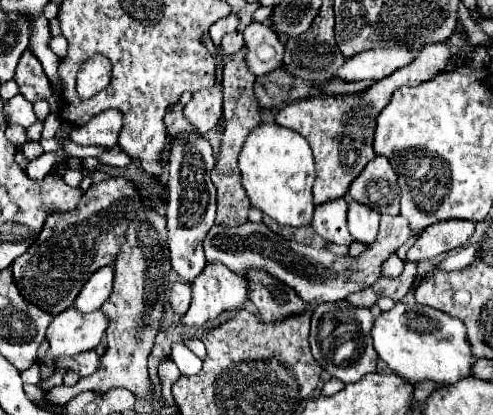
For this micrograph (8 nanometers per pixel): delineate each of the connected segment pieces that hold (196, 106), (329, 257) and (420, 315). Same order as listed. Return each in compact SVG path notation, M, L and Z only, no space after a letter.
M214 85L194 93L192 101L184 107L184 115L200 133L208 133L222 117L222 87Z
M382 215L380 231L374 243L370 243L360 257L348 257L334 255L328 249L316 249L296 241L286 241L284 237L270 231L264 223L244 223L240 227L214 225L214 229L210 229L204 239L204 251L208 261L220 261L234 273L246 275L250 269L266 269L270 275L290 285L302 301L318 305L326 301L342 301L350 293L374 285L374 281L382 273L382 263L390 255L394 255L400 249L400 245L404 245L410 237L414 237L414 231L406 223L406 219L402 219L400 215Z
M396 303L392 311L384 311L376 317L372 327L374 349L378 357L402 379L424 381L430 379L438 385L452 385L462 377L472 375L476 361L466 339L466 327L458 317L450 317L444 311L430 309L426 305L412 307L412 303Z

